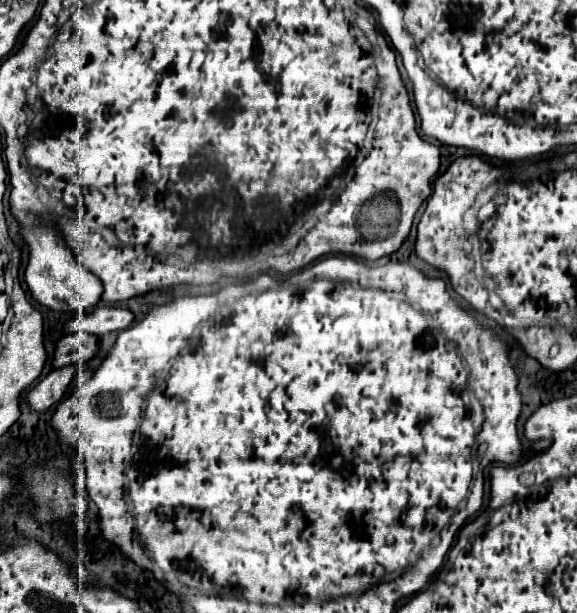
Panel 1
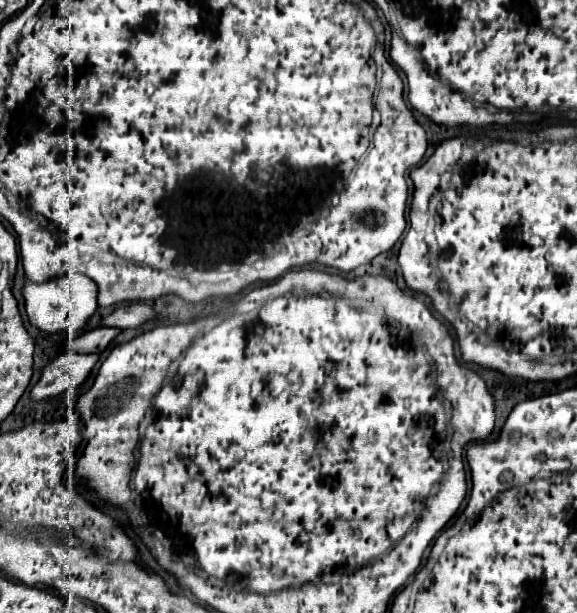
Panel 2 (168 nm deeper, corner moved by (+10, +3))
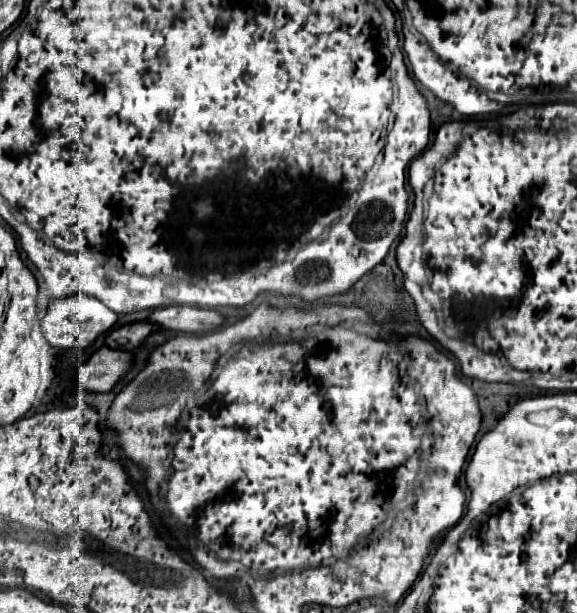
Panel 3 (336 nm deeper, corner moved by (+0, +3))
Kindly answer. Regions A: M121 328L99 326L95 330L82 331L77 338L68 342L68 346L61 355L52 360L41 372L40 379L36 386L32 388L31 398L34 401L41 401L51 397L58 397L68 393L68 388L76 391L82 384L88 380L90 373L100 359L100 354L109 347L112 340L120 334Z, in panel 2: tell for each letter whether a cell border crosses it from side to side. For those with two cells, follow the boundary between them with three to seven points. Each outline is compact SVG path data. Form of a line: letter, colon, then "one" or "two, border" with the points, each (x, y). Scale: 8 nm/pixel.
A: two, border (67, 348), (72, 348), (79, 353), (96, 352), (99, 355)

